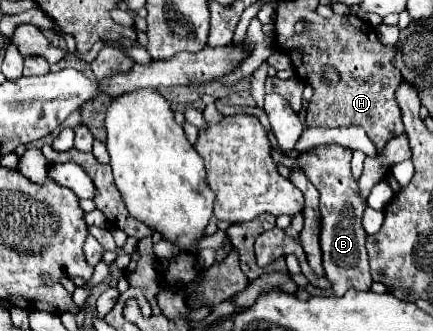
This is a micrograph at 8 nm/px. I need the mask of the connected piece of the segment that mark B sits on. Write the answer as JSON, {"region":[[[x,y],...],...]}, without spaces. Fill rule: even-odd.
{"region":[[[321,145],[313,147],[309,153],[299,155],[299,163],[307,175],[307,179],[321,193],[321,251],[323,251],[323,269],[325,277],[333,287],[333,295],[341,297],[349,289],[369,291],[371,275],[365,253],[365,237],[367,233],[361,227],[361,217],[365,209],[365,201],[361,201],[357,191],[357,181],[351,177],[351,151],[339,145]]]}

